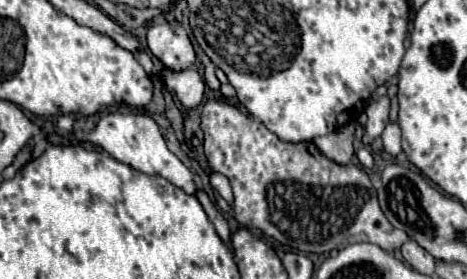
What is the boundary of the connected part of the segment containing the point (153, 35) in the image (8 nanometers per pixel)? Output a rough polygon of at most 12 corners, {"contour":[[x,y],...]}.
{"contour":[[178,21],[152,25],[148,49],[170,71],[194,65]]}

